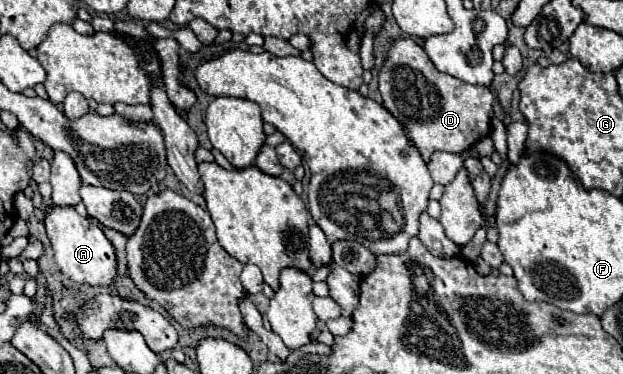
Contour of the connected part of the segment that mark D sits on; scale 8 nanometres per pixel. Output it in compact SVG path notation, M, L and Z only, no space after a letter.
M396 39L388 61L380 69L382 105L400 121L406 137L428 163L434 151L464 153L492 131L494 95L484 85L470 85L452 75L440 73L426 51L414 39Z

